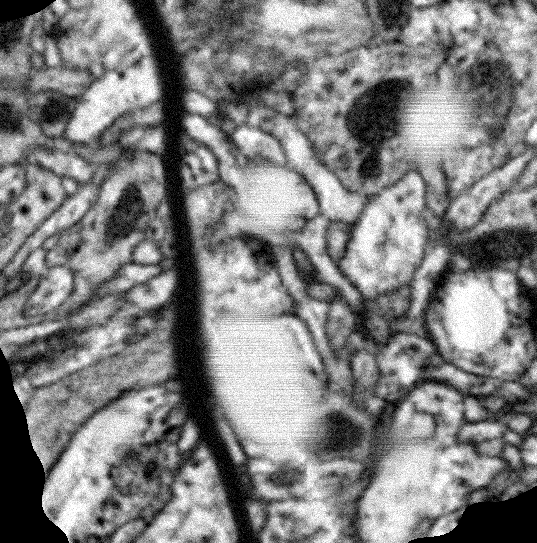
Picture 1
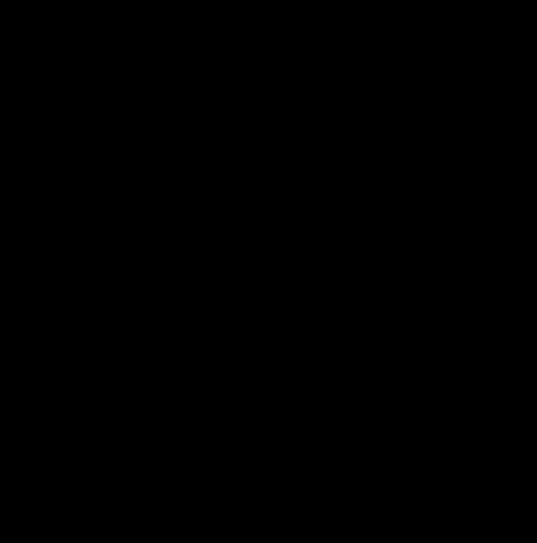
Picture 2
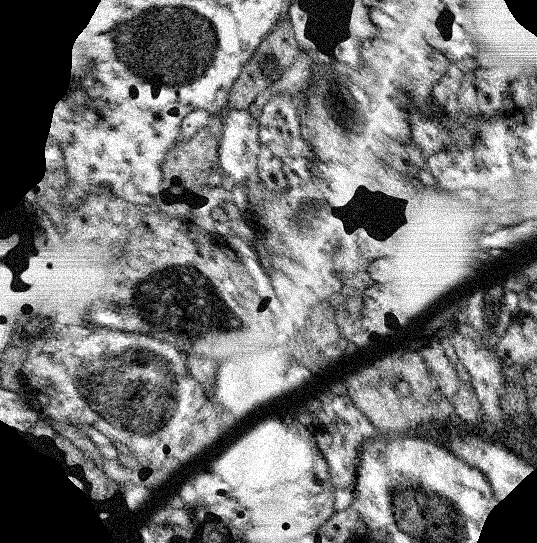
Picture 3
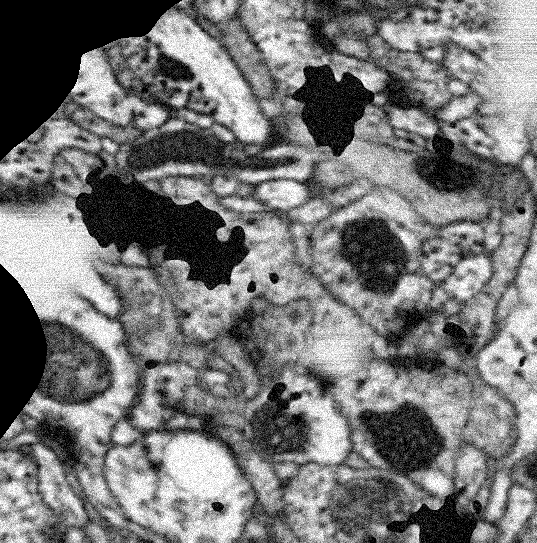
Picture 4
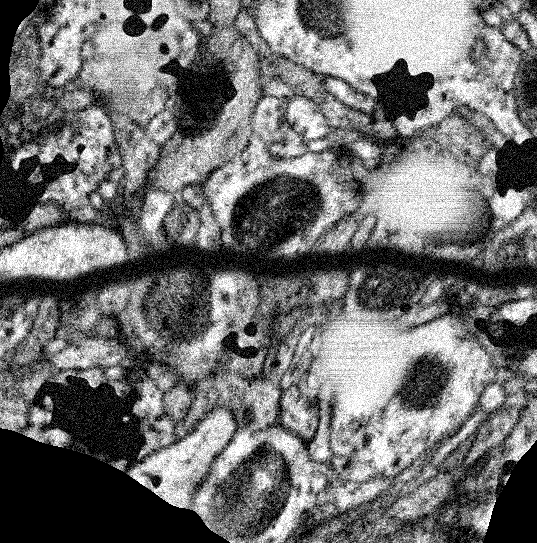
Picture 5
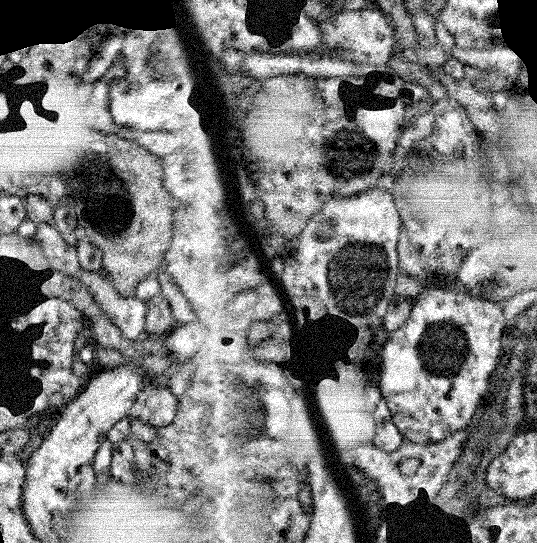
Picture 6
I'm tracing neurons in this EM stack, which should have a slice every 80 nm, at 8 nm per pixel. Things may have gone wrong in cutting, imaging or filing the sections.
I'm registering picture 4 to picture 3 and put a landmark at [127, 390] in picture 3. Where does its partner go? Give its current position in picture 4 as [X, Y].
[376, 512]

